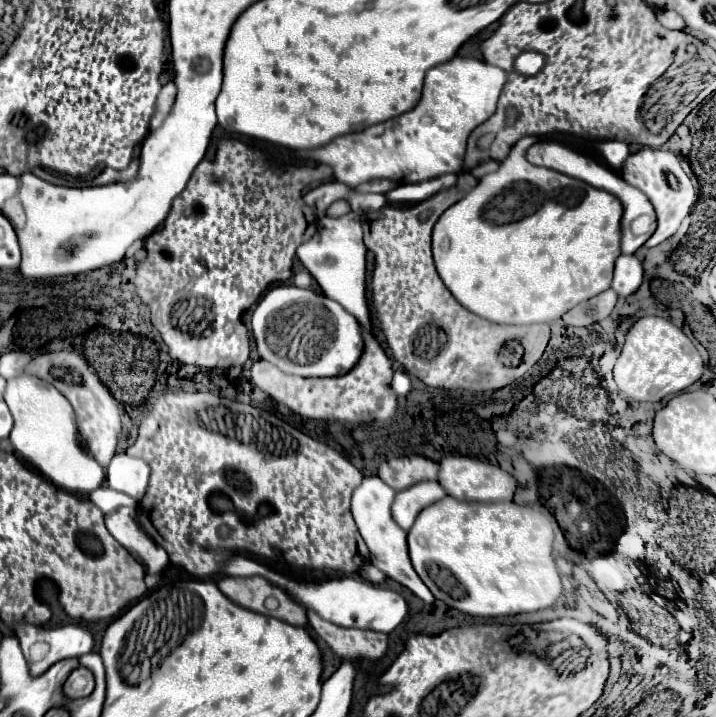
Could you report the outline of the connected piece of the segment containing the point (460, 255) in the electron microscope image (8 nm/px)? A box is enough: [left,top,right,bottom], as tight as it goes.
[432,135,620,325]

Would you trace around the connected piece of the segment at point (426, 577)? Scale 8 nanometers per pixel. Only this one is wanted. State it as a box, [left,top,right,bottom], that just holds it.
[408,495,562,617]

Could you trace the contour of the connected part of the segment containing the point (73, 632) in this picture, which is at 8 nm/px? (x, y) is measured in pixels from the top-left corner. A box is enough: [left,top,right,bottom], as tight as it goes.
[14,621,94,677]

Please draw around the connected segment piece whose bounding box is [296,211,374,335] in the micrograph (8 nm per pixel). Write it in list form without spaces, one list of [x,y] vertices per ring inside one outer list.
[[[352,211],[336,218],[324,216],[319,225],[322,229],[318,229],[308,243],[298,245],[296,255],[310,271],[310,275],[318,281],[322,293],[328,299],[340,303],[348,313],[358,319],[358,323],[368,333],[374,335],[366,301],[366,247],[362,243],[360,217]]]

